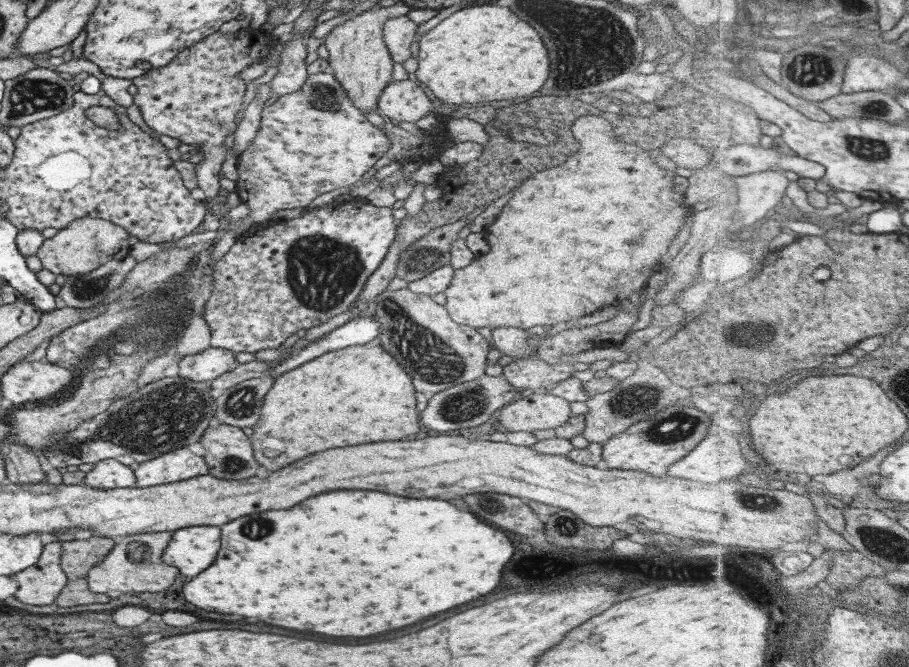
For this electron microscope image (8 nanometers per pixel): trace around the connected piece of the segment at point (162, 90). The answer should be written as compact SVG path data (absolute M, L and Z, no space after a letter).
M252 24L234 33L217 31L179 52L165 66L145 70L131 80L136 88L133 103L147 126L159 136L200 145L198 151L203 156L194 169L196 185L205 194L204 203L218 197L219 167L228 149L221 143L236 129L235 114L242 110L245 83L237 74L251 64L262 62L277 47L270 33Z

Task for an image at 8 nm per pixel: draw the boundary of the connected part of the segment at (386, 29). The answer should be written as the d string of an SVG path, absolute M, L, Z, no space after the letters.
M407 15L388 18L382 24L382 39L392 62L403 62L414 55L417 25Z

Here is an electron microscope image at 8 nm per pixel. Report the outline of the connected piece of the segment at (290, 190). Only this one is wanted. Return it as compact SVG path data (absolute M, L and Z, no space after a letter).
M325 72L310 74L305 77L302 87L297 92L281 95L275 102L269 106L265 106L260 112L258 131L255 133L250 145L247 146L244 152L240 152L236 158L237 180L235 181L236 187L234 190L237 193L239 201L247 204L247 207L249 207L250 212L247 219L249 219L250 223L263 223L263 221L267 221L267 219L271 221L273 213L278 210L301 207L307 210L308 204L320 194L355 184L357 180L361 180L361 176L363 176L369 168L374 166L375 161L383 156L383 152L389 148L389 145L389 141L387 137L385 137L384 132L382 133L377 127L371 125L371 123L365 119L365 114L362 114L358 108L352 105L352 102L348 100L345 91L333 75Z

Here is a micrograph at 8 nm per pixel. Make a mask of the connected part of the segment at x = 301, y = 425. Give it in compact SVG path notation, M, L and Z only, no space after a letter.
M351 345L339 350L329 351L275 377L271 388L267 390L266 396L263 397L259 418L251 427L252 432L249 437L253 456L257 461L260 473L273 472L299 460L299 458L303 458L303 456L309 456L313 452L321 452L321 450L327 450L327 448L339 448L339 446L351 446L351 444L363 444L363 442L379 442L379 440L401 441L412 438L413 435L419 432L420 413L415 409L415 391L410 378L411 376L398 365L398 362L395 362L395 359L379 345L369 348L361 347L361 345Z

